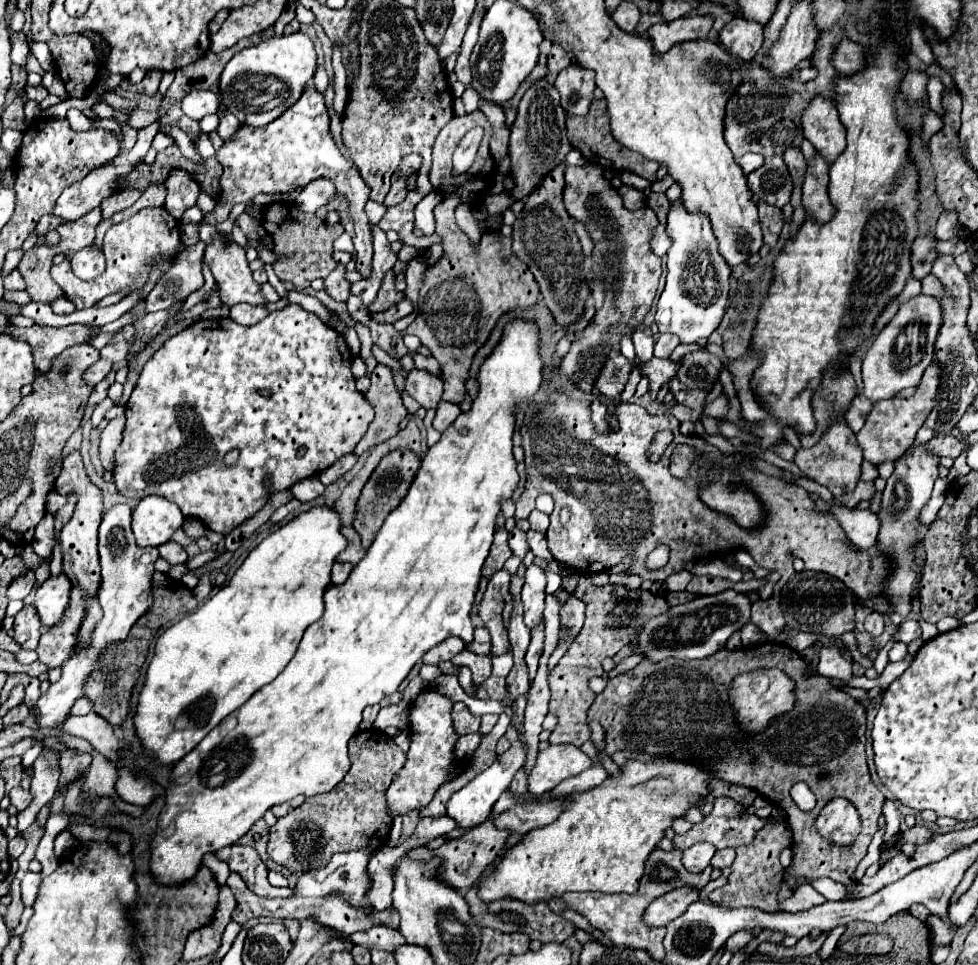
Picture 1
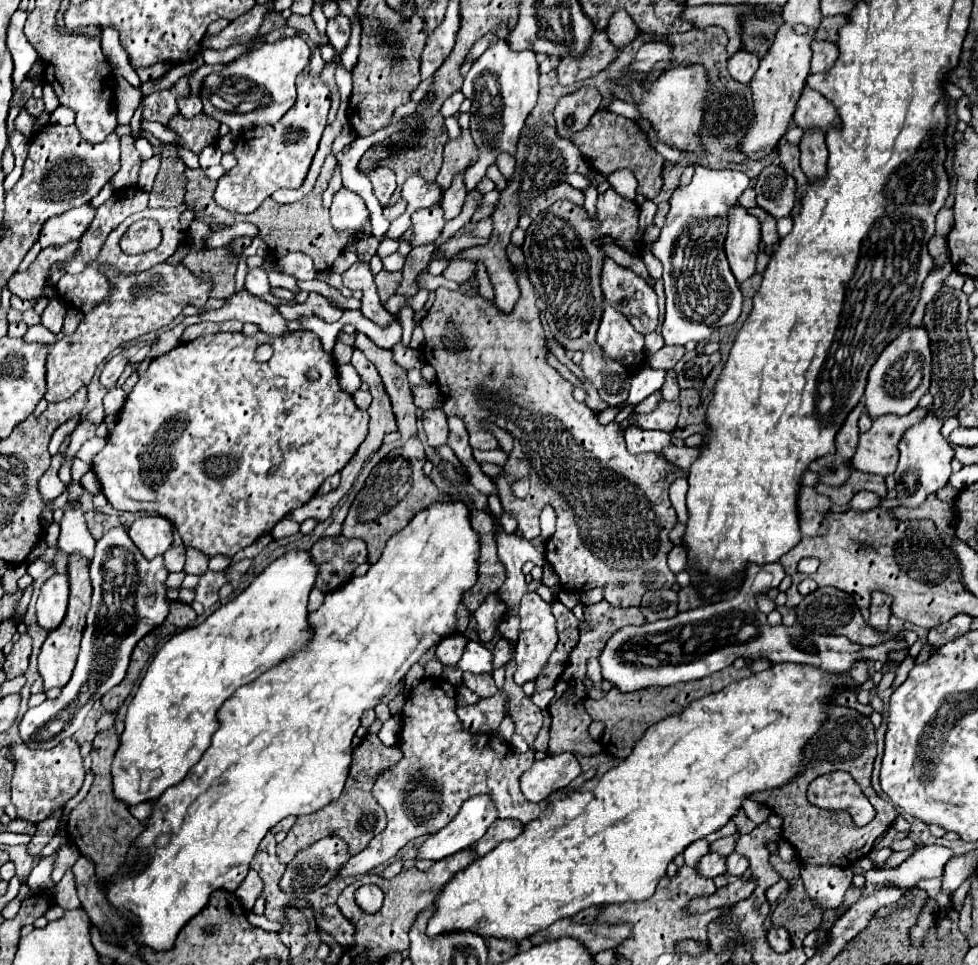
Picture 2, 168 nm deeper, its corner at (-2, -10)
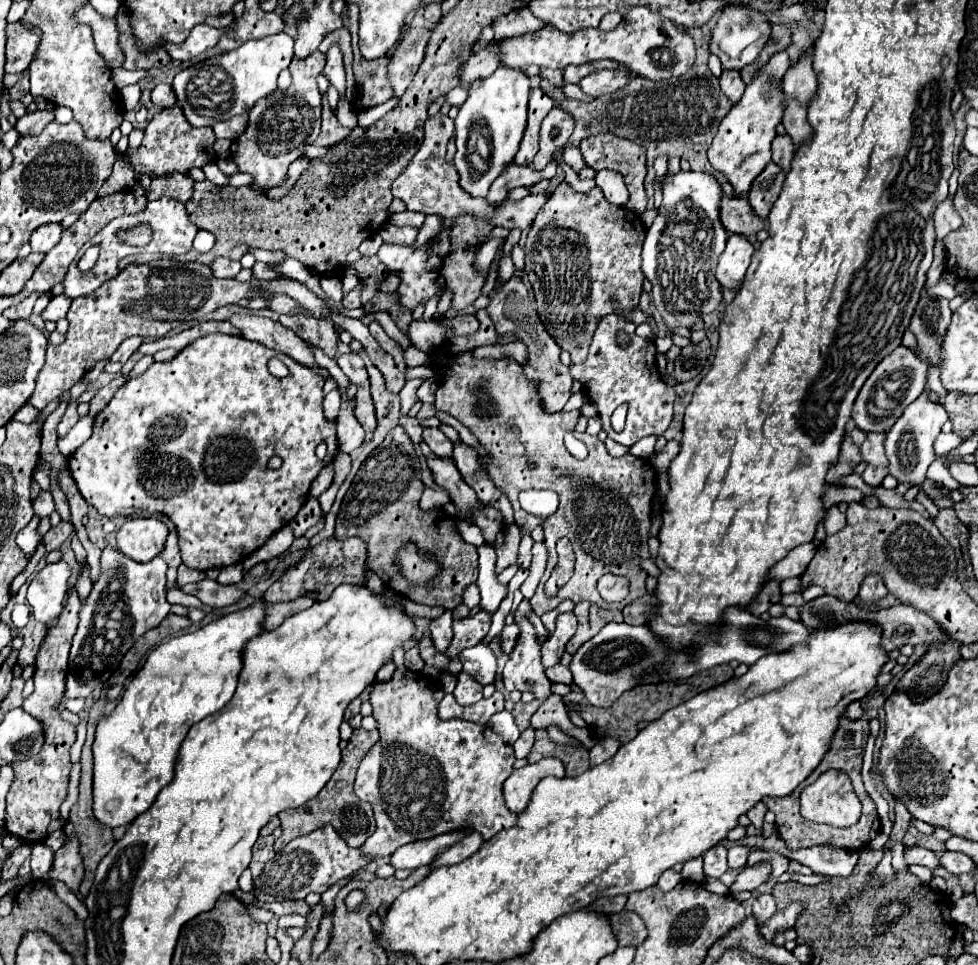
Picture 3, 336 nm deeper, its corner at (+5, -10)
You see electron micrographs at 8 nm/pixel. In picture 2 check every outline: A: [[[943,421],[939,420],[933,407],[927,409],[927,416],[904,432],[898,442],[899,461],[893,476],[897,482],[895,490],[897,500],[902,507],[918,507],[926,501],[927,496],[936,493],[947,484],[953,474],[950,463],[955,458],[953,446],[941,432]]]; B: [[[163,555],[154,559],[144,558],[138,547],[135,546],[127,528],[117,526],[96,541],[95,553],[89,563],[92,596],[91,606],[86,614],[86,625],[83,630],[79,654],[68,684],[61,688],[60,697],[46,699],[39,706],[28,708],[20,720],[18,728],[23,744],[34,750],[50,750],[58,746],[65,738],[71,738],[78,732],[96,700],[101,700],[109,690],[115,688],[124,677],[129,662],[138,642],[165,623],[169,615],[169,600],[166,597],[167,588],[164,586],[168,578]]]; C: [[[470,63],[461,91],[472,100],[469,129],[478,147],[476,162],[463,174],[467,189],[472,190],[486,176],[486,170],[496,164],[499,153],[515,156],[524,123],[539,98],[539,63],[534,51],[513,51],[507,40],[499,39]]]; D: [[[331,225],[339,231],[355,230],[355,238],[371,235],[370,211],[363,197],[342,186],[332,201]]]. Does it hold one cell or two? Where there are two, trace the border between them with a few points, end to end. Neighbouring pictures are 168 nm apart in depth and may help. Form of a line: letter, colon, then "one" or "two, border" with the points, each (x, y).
A: one
B: one
C: one
D: one

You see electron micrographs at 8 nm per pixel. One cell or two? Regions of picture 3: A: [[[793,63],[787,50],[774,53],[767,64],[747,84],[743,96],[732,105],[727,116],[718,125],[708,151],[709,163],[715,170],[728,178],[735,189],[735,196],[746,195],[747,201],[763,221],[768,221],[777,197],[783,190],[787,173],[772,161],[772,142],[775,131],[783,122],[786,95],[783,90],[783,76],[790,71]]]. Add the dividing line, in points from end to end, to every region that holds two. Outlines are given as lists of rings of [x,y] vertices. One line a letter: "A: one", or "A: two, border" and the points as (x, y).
A: two, border (771, 161), (752, 180), (746, 194)

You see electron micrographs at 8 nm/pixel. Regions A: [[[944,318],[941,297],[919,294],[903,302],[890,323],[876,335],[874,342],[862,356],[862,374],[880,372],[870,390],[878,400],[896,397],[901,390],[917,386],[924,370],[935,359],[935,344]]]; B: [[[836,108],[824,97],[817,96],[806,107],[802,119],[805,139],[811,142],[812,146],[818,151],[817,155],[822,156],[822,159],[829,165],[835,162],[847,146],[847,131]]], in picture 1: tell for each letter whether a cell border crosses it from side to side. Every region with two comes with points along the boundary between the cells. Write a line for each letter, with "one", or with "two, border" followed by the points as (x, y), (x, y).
A: one
B: one

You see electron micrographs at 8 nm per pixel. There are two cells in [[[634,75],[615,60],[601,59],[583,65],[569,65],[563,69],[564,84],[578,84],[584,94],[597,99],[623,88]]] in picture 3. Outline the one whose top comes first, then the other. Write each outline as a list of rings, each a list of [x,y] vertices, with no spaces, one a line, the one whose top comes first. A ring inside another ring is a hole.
[[[611,59],[596,60],[583,65],[569,65],[563,69],[563,83],[579,85],[584,76],[603,69],[614,69],[617,67],[618,63]]]
[[[618,65],[614,69],[603,69],[584,76],[579,86],[584,94],[589,94],[597,99],[601,95],[610,94],[623,88],[633,77],[632,72],[625,66]]]

